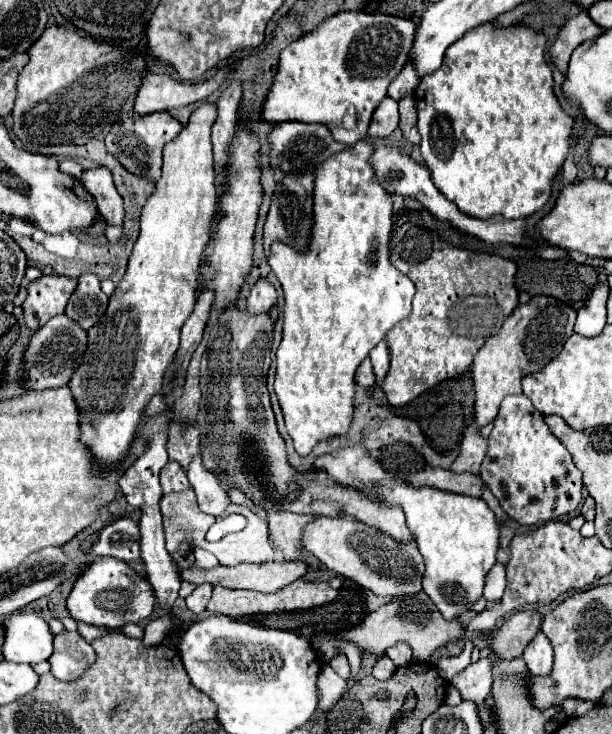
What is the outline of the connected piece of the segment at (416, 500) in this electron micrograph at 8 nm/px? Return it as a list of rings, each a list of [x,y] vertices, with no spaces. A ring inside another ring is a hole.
[[[363,444],[337,448],[331,454],[323,454],[315,460],[315,468],[325,470],[327,476],[339,486],[355,488],[365,496],[379,500],[383,508],[401,508],[405,512],[407,526],[425,558],[423,590],[447,620],[467,612],[469,606],[481,596],[485,574],[495,564],[495,554],[499,548],[499,526],[485,500],[443,492],[439,488],[417,488],[407,484],[405,478],[397,478],[395,474],[387,472],[383,462]]]

